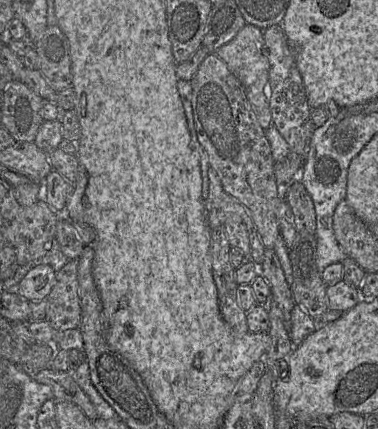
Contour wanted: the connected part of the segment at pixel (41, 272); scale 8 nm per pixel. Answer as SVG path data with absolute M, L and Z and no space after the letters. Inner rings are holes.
M47 263L33 265L19 281L16 291L29 301L46 298L56 282L56 272Z

